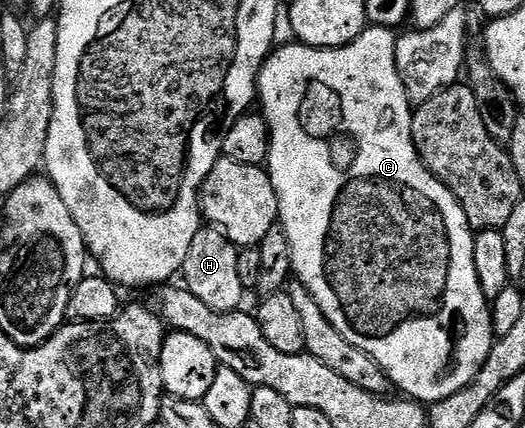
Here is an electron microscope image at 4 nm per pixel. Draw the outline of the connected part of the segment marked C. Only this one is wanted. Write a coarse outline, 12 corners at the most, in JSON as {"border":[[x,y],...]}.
{"border":[[396,31],[272,49],[298,285],[420,404],[496,341]]}

